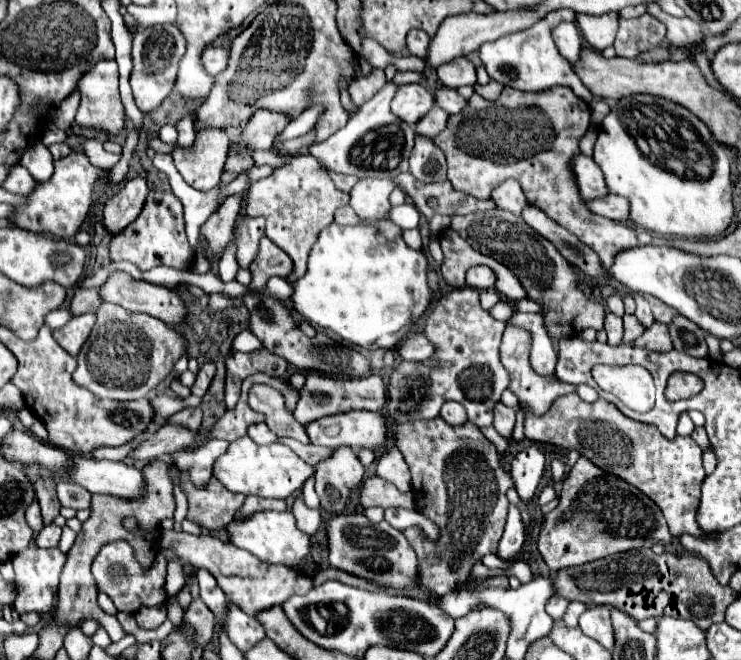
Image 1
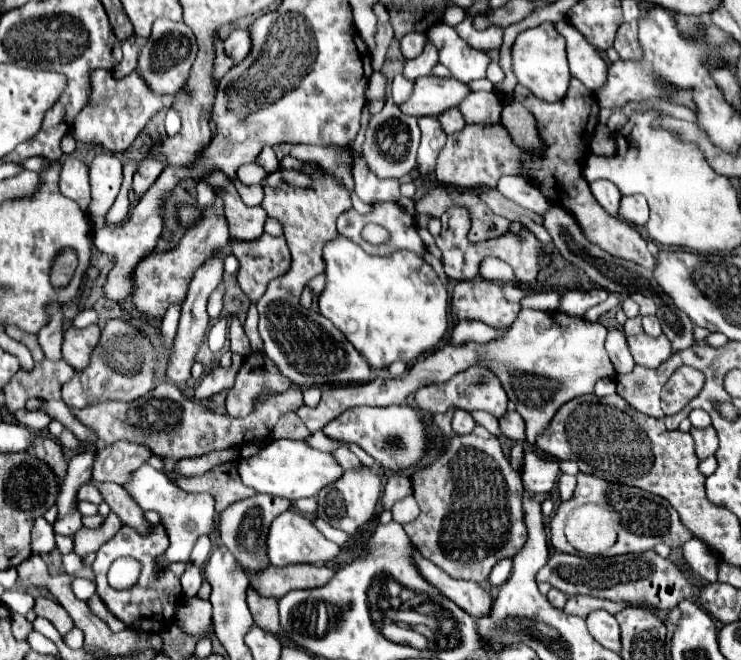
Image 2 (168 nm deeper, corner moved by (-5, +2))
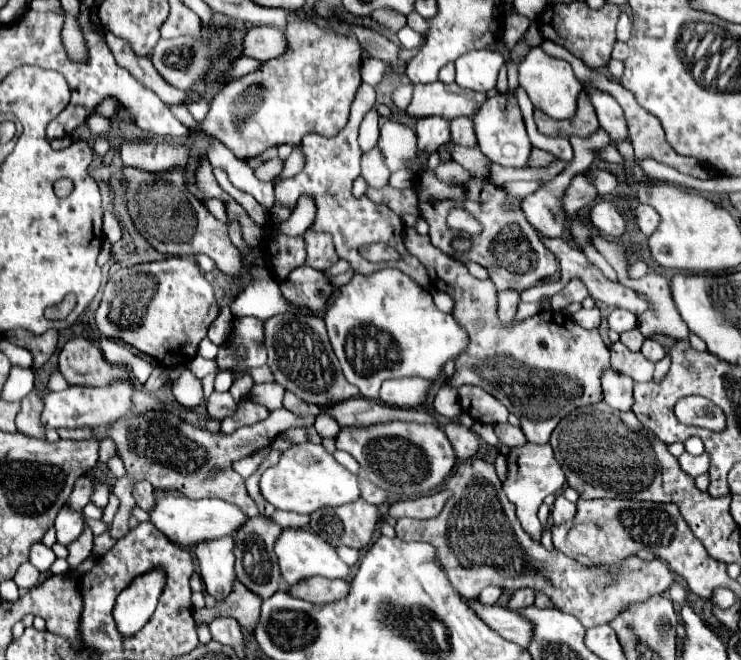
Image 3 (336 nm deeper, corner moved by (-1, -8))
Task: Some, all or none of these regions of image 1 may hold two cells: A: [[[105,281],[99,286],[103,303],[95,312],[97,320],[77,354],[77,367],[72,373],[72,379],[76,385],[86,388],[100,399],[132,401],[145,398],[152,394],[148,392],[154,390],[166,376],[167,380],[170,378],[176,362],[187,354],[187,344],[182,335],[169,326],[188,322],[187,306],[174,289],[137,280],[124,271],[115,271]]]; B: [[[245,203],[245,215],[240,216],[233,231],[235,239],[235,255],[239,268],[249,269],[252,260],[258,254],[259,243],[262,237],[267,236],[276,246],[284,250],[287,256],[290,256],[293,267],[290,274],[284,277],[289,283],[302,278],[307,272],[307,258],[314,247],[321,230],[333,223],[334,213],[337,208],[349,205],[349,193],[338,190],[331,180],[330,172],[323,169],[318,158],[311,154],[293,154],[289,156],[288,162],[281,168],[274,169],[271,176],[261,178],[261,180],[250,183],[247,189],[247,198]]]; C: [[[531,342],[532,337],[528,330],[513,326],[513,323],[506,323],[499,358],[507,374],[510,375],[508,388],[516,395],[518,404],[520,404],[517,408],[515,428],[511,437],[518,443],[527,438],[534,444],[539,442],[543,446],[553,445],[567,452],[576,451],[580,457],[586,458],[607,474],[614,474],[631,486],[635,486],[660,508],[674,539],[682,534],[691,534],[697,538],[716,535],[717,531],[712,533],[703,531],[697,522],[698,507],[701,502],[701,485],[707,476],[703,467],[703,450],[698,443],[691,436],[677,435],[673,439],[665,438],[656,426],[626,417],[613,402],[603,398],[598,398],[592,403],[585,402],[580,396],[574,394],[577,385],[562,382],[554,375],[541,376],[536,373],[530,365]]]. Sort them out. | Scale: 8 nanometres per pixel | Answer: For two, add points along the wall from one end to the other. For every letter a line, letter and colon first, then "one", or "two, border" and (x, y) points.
A: two, border (103, 303), (110, 302), (121, 305), (126, 309), (148, 313), (163, 320), (168, 325)
B: two, border (245, 215), (261, 215), (264, 218), (265, 235)
C: two, border (573, 394), (561, 395), (541, 415), (528, 412), (524, 416), (523, 421), (525, 437)

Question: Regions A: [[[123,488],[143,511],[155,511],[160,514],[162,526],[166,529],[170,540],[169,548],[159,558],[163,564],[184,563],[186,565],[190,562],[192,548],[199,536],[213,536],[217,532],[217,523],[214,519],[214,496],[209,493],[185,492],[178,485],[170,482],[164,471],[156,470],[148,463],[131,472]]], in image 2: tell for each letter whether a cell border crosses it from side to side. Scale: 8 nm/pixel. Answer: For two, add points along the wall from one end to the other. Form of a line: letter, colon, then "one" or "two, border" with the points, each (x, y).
A: one

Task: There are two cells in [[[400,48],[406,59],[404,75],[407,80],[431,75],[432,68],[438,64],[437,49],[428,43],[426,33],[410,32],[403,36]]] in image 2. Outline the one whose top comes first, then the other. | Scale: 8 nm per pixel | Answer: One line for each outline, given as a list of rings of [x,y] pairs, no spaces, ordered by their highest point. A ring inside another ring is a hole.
[[[410,32],[400,40],[400,48],[405,59],[416,58],[423,52],[427,43],[426,33]]]
[[[430,43],[425,45],[425,48],[416,58],[406,59],[404,67],[404,75],[407,80],[417,80],[417,78],[431,75],[432,68],[438,64],[437,49]]]

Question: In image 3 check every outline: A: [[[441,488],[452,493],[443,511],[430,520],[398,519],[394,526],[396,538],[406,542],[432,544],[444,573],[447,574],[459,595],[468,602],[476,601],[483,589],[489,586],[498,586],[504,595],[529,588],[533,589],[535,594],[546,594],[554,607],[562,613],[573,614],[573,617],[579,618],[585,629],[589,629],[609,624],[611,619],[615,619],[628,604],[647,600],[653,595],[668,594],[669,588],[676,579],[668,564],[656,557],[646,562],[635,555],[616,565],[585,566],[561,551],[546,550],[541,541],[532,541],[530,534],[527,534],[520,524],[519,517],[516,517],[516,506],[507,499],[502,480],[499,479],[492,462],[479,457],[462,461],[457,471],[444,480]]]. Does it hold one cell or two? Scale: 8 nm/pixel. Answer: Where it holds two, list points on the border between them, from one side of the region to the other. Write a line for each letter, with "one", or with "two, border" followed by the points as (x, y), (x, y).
A: one

